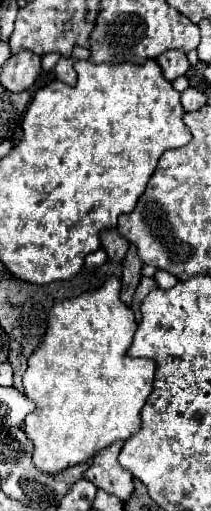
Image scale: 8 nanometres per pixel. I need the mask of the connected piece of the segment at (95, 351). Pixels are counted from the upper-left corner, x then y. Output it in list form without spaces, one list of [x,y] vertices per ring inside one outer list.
[[[105,277],[101,287],[55,303],[49,313],[45,341],[27,359],[23,391],[37,403],[37,411],[25,417],[25,433],[35,445],[33,461],[45,473],[59,473],[77,463],[91,461],[97,451],[113,441],[127,441],[141,427],[141,407],[153,391],[155,363],[127,355],[137,321],[133,311],[119,299],[119,289],[121,281],[117,277]]]

